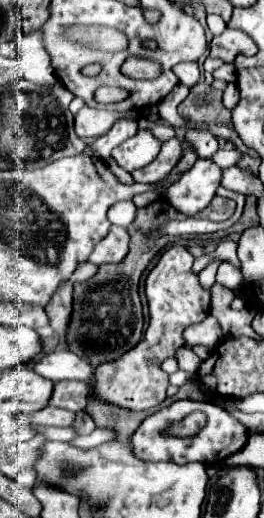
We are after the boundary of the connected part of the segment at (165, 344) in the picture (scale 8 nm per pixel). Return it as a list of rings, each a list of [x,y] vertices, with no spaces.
[[[170,245],[162,251],[158,263],[146,277],[144,291],[150,309],[150,323],[144,331],[144,337],[134,349],[124,353],[124,357],[108,361],[96,369],[90,397],[130,411],[152,409],[166,399],[168,373],[160,369],[162,361],[174,357],[178,349],[186,347],[184,329],[204,321],[204,317],[210,313],[210,291],[200,287],[198,277],[192,271],[192,263],[194,257],[182,245]]]

